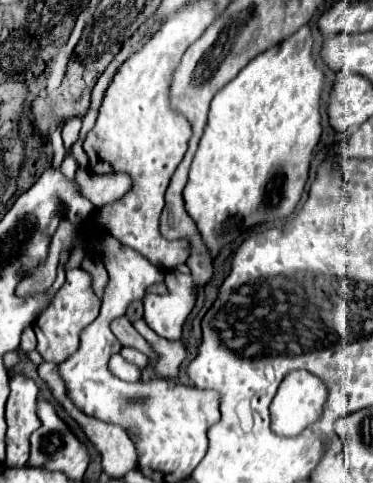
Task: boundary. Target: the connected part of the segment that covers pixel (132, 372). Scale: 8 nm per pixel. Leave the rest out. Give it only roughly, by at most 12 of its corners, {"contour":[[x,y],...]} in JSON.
{"contour":[[111,355],[109,371],[125,381],[139,381],[141,371]]}

